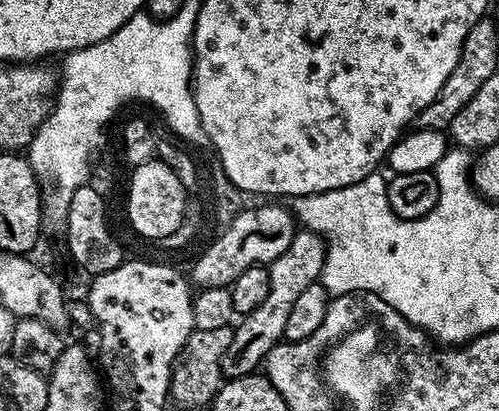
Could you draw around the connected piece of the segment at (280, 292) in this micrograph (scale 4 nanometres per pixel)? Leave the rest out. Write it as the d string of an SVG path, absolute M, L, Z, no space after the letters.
M306 228L296 229L293 240L277 260L267 266L269 272L269 296L253 312L242 315L241 321L234 327L231 343L223 357L223 372L227 378L240 378L254 374L266 363L267 354L275 345L284 341L283 333L293 303L301 297L301 292L309 284L320 281L327 255L327 244L322 234Z

